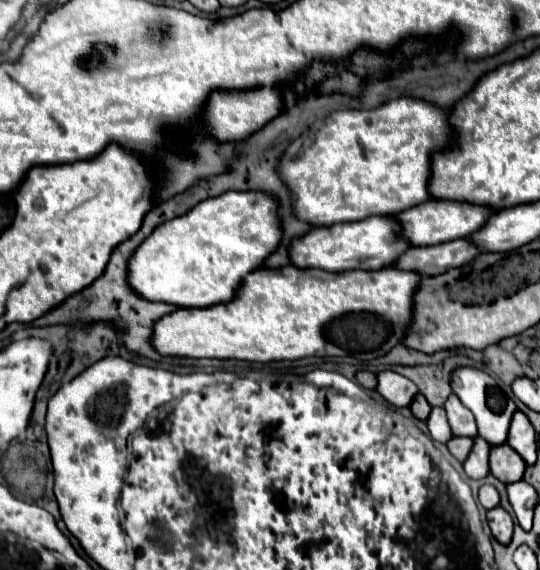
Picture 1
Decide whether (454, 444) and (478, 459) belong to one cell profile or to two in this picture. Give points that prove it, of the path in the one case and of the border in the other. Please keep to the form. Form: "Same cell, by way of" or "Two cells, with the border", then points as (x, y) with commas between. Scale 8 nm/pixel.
Two cells, with the border (464, 464), (464, 461), (466, 461), (466, 459), (468, 458), (470, 451), (472, 451), (473, 449), (474, 438)

